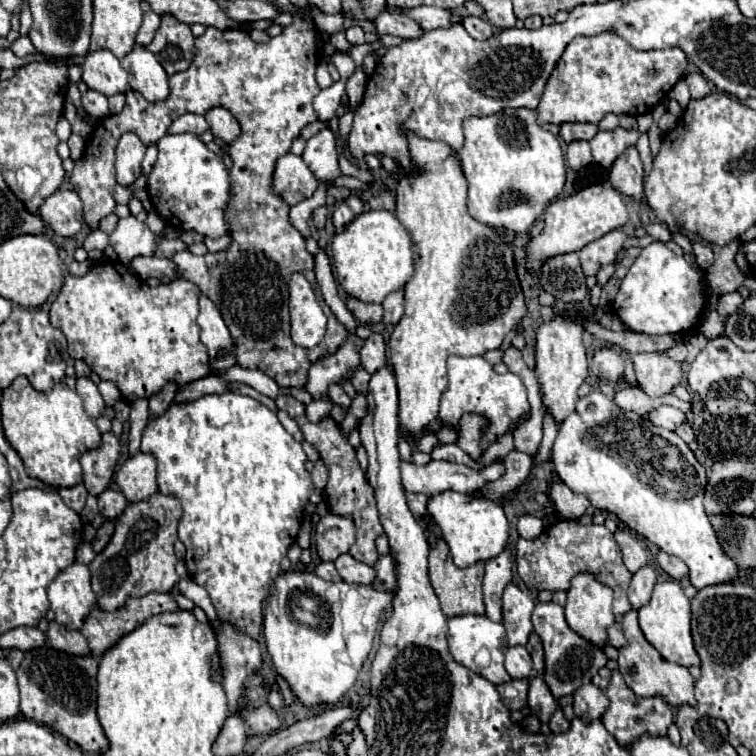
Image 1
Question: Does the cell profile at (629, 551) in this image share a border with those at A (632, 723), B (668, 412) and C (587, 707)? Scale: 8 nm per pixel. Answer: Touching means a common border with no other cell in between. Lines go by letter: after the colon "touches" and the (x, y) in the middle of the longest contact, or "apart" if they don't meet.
A: apart
B: apart
C: apart

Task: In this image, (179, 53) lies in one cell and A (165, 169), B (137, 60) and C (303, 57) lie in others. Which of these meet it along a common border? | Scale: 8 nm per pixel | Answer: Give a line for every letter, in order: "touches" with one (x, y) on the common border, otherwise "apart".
A: apart
B: touches (158, 61)
C: touches (191, 61)

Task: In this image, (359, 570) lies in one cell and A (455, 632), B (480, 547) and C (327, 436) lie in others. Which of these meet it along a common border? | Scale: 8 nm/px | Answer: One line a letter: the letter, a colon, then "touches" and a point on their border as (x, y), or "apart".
A: apart
B: apart
C: touches (359, 560)

